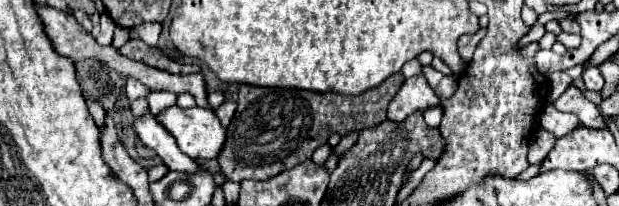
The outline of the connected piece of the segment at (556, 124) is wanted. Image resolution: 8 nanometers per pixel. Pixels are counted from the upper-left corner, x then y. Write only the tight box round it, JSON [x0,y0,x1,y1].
[540,105,576,137]

